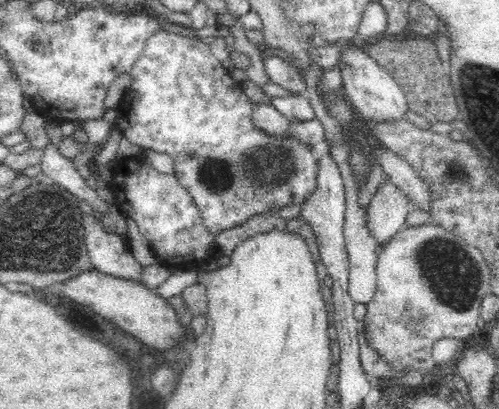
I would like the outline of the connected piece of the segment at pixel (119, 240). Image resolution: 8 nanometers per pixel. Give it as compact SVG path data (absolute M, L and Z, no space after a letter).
M84 212L79 213L79 221L82 221L87 254L94 269L100 273L142 284L140 277L145 268L130 253L126 231L122 235L108 233L100 220Z

